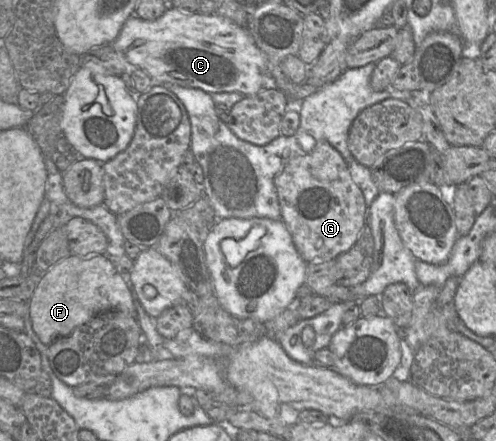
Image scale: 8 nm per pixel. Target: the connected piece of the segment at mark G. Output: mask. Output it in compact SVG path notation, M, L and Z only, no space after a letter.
M319 142L312 152L290 159L276 176L275 186L281 219L290 232L297 251L308 264L336 260L340 255L350 251L367 225L368 206L364 195L353 181L343 156L328 142Z

